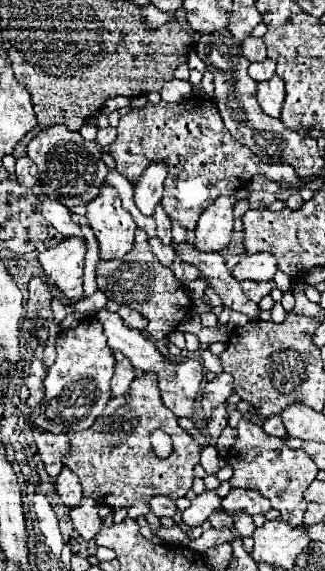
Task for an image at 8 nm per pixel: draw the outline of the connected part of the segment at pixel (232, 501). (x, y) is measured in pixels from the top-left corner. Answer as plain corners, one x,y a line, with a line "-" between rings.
232,488
226,498
222,498
222,510
226,514
236,514
244,512
248,516
258,516
266,514
270,510
270,502
260,496
256,490
242,490
242,488

